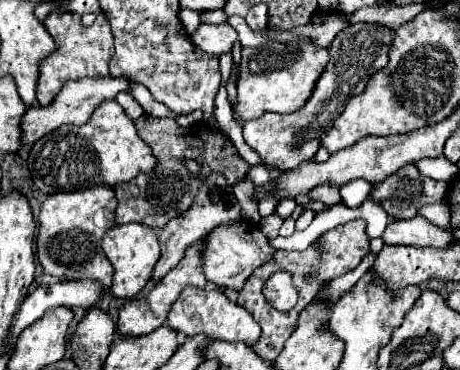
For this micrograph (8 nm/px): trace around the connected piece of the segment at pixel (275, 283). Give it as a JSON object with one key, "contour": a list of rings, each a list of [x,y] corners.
{"contour":[[[276,272],[274,276],[270,276],[264,288],[264,296],[276,310],[290,310],[298,300],[298,292],[292,284],[292,276],[288,272]]]}

